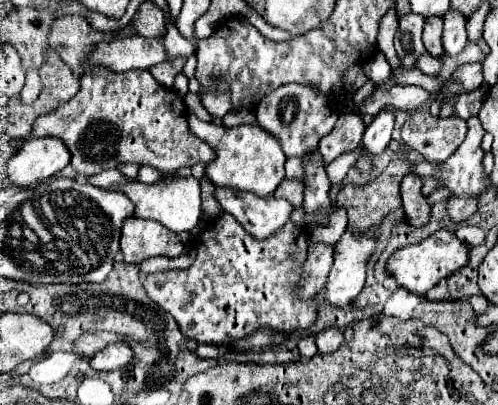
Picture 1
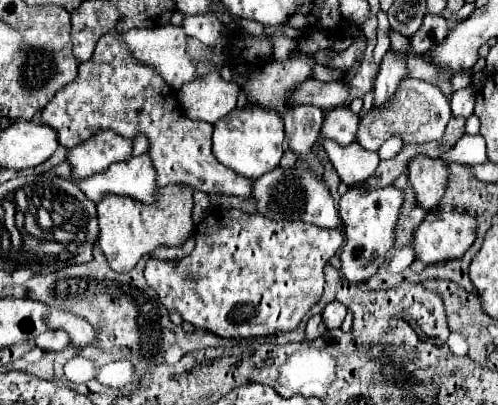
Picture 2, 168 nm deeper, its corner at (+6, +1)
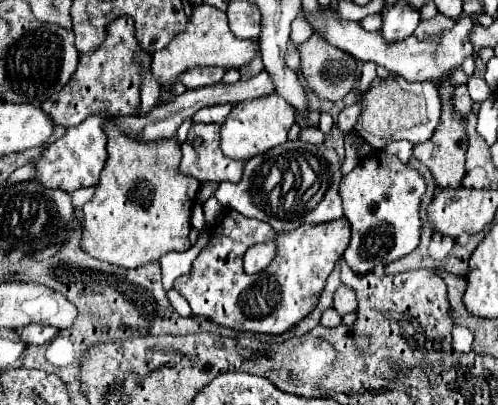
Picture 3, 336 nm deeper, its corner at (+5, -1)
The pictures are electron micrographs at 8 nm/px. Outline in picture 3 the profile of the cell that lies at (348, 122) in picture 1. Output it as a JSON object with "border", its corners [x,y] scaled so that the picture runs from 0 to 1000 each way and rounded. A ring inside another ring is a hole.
{"border":[[[705,257],[705,262],[689,267],[685,281],[681,281],[681,316],[685,316],[685,326],[709,321],[721,281],[725,281],[725,257]]]}

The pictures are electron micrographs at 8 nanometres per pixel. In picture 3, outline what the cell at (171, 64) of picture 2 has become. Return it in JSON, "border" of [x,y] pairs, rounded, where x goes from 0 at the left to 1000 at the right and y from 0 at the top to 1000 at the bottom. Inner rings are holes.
{"border":[[[416,10],[392,15],[384,49],[376,54],[376,74],[351,89],[327,123],[307,133],[303,178],[323,207],[347,207],[351,193],[388,163],[448,163],[448,168],[484,168],[488,158],[504,153],[512,133],[520,133],[516,99],[488,99],[476,94],[456,54],[456,40]]]}

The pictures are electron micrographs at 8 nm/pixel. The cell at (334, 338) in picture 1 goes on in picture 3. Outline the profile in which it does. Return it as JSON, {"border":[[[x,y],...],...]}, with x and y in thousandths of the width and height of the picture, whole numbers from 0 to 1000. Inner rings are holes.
{"border":[[[685,701],[677,716],[673,716],[673,765],[693,780],[701,770],[713,770],[717,765],[717,736],[713,736],[713,716],[705,716],[701,706]]]}

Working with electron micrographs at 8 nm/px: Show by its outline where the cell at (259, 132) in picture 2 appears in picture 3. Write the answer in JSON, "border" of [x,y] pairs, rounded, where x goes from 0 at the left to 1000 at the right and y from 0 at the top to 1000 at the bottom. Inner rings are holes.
{"border":[[[556,227],[508,247],[488,247],[468,262],[464,281],[452,291],[444,311],[444,370],[460,390],[492,400],[512,380],[532,380],[548,360],[568,356],[588,306],[592,306],[592,267]]]}

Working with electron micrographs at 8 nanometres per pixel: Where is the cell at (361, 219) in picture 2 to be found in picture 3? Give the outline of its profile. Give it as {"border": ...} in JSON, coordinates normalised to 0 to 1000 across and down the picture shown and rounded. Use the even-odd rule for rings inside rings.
{"border":[[[745,370],[685,444],[689,519],[705,548],[705,598],[689,627],[693,647],[717,672],[749,672],[781,647],[825,627],[845,593],[845,484],[853,479],[849,435],[793,380]]]}

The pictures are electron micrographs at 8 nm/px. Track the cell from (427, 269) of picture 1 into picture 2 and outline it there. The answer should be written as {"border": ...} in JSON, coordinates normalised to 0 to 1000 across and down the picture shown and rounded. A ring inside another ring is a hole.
{"border":[[[912,519],[859,523],[851,548],[831,573],[827,617],[831,617],[835,642],[843,642],[851,657],[884,652],[884,647],[900,647],[900,642],[924,642],[956,588],[956,558],[960,558],[960,543],[952,543],[940,528],[920,528]]]}

